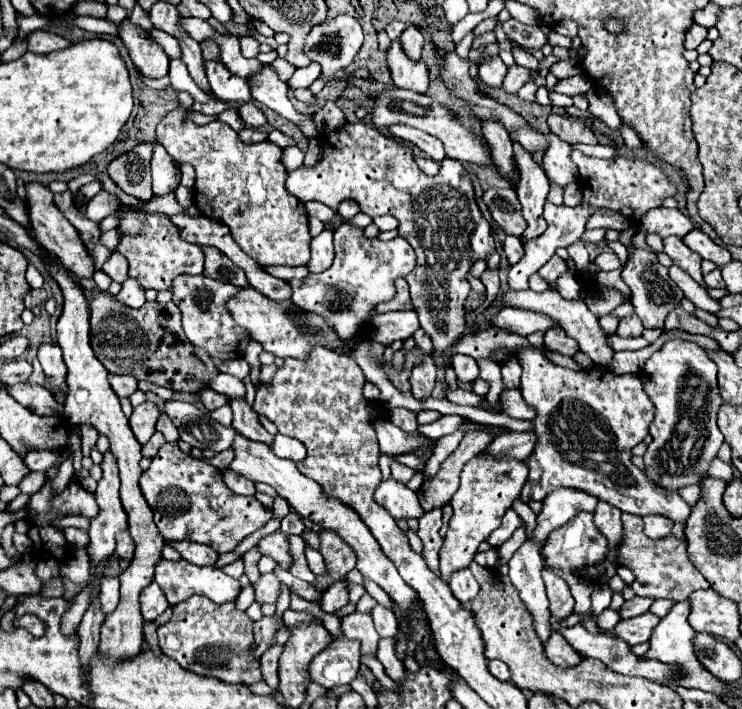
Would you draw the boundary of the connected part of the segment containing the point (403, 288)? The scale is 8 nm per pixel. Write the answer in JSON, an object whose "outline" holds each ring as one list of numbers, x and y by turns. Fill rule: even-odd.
{"outline":[[404,278,396,280,396,298,392,302,380,304,380,308,376,308,376,312,388,312,388,310,412,310,408,282]]}

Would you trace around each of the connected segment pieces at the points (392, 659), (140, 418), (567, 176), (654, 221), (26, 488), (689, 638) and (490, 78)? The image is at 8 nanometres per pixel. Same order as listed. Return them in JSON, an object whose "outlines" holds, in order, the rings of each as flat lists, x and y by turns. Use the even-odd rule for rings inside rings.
{"outlines":[[[382,638,378,644,378,654,376,658,382,662,386,674,394,680,394,682,406,682,406,668,402,664,402,660,396,654,396,638]],[[144,402,134,408,134,412,130,416,130,426,132,426,132,432,140,444,146,444,150,440,150,436,154,434,158,416,160,416,158,406,152,402]],[[548,134,548,140,550,140,550,148,544,154,542,166,544,166,546,174,548,174,548,178,558,188,566,188,568,184,576,182,576,176,578,176,578,168,570,158,572,148,568,144,564,144,558,136]],[[652,208,648,210,642,218,640,218,640,232,644,234,658,234,662,238,668,236,678,236,684,238,692,228,692,220,688,216,684,216,680,210,676,208]],[[30,472,30,474,18,484,18,488,20,488,22,494,34,494,34,492,38,492,38,490,42,488,44,480,46,480,46,472]],[[676,602,674,608,668,612,668,616,664,616,660,620,660,624,652,630,652,638,650,638,650,650,644,658,658,658,664,660,666,664,680,664,680,668,684,668,684,672,690,672,688,676,684,676,684,680,680,680,678,686,686,686,686,688,700,688,700,690,708,690,708,692,726,692,726,686,714,678,712,674,708,674,708,670,704,670,704,666,698,662,696,652,694,652,694,638,696,632,692,630,692,626,688,624,688,602]],[[492,58,490,62,480,64,478,80,484,82,484,84,488,84,488,86,492,86,492,88,500,88,506,72,508,72,508,68,504,66,504,62,500,58]]]}

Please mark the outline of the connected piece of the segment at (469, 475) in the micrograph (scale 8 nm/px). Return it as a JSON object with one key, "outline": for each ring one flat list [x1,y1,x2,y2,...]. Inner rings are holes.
{"outline":[[476,456,465,464,460,475,459,488,450,502,453,508,452,520,440,550,440,578,444,582,448,582,454,572,466,568,472,562,480,542,484,542,488,534,500,526,504,512,522,492,526,478,528,468,524,468,524,462,518,460,496,460,490,456]]}

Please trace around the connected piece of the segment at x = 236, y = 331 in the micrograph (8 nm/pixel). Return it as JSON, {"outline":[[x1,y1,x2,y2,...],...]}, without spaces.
{"outline":[[178,276,174,280,174,304,182,312,182,328,188,340,196,346,206,350,214,360,232,360,242,358,244,350,250,342,250,336,244,328,236,326,236,322,228,316,228,310,224,308,226,300,238,292,236,286,224,284,206,276]]}

